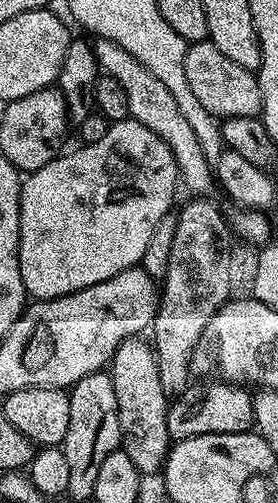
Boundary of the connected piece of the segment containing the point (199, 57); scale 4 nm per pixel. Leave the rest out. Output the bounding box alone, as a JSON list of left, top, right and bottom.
[184,39,262,119]

